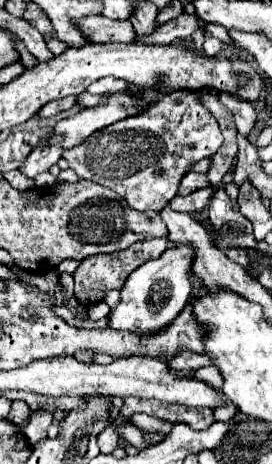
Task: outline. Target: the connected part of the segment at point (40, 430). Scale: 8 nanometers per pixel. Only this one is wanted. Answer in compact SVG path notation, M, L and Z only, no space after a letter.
M38 412L30 418L30 424L24 426L24 436L30 438L30 444L34 446L36 442L46 438L46 430L52 424L52 416L48 412Z

